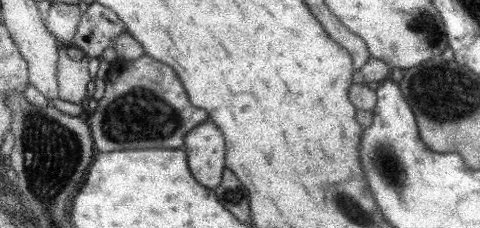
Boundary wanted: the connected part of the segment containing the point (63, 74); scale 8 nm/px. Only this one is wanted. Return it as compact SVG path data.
M61 44L57 77L60 84L58 95L61 100L80 103L89 95L88 57L80 61L70 59L66 48L66 44Z

